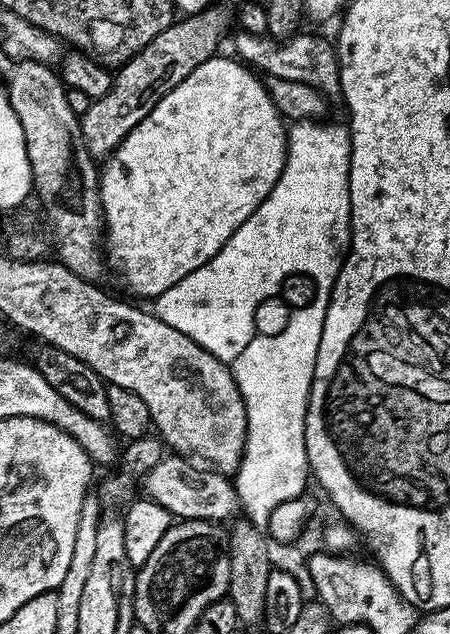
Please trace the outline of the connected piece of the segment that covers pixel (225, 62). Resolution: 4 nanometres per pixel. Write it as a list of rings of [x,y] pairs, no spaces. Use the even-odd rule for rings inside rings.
[[[217,54],[211,60],[202,62],[198,70],[194,70],[185,80],[178,82],[178,86],[174,86],[170,94],[163,96],[158,106],[154,106],[154,110],[150,110],[150,114],[146,114],[146,118],[142,118],[142,122],[138,122],[138,126],[134,126],[134,130],[126,134],[124,141],[103,161],[99,169],[106,260],[111,271],[117,272],[124,279],[125,286],[136,296],[149,296],[149,298],[161,296],[174,286],[174,282],[186,278],[186,274],[198,270],[198,266],[214,258],[214,254],[218,254],[218,250],[222,250],[224,243],[232,237],[234,230],[238,230],[238,226],[242,226],[242,222],[246,222],[246,218],[250,218],[250,214],[254,214],[254,210],[268,197],[270,190],[274,190],[284,169],[288,157],[288,128],[284,117],[276,108],[276,103],[268,93],[268,87],[265,86],[263,79],[247,63],[236,58],[231,60],[224,55]]]

